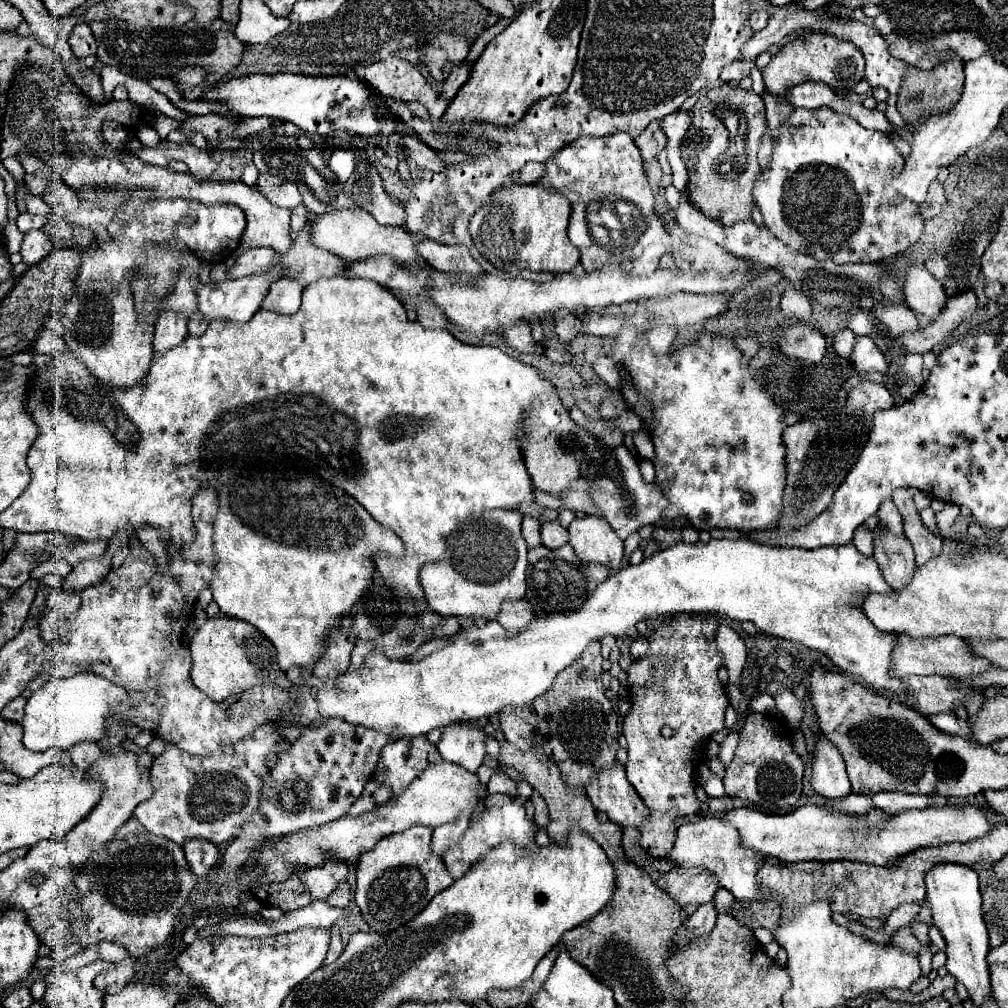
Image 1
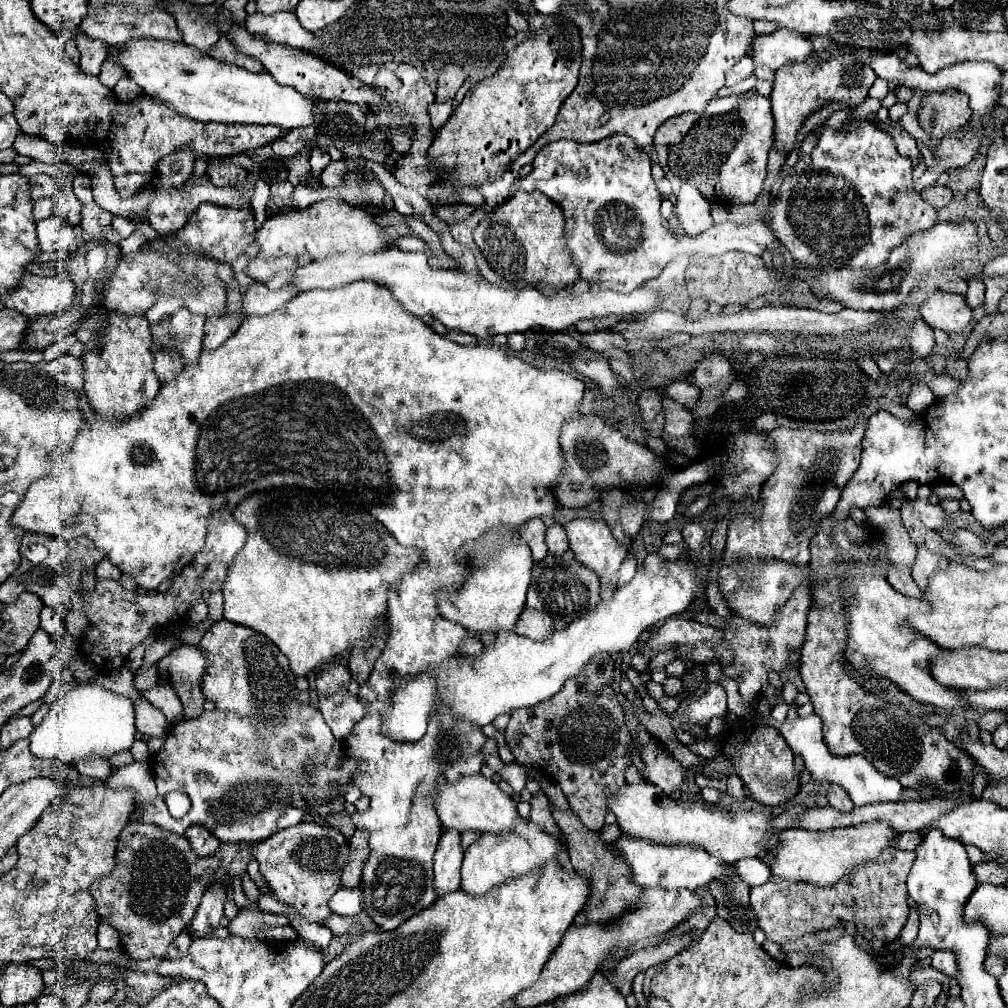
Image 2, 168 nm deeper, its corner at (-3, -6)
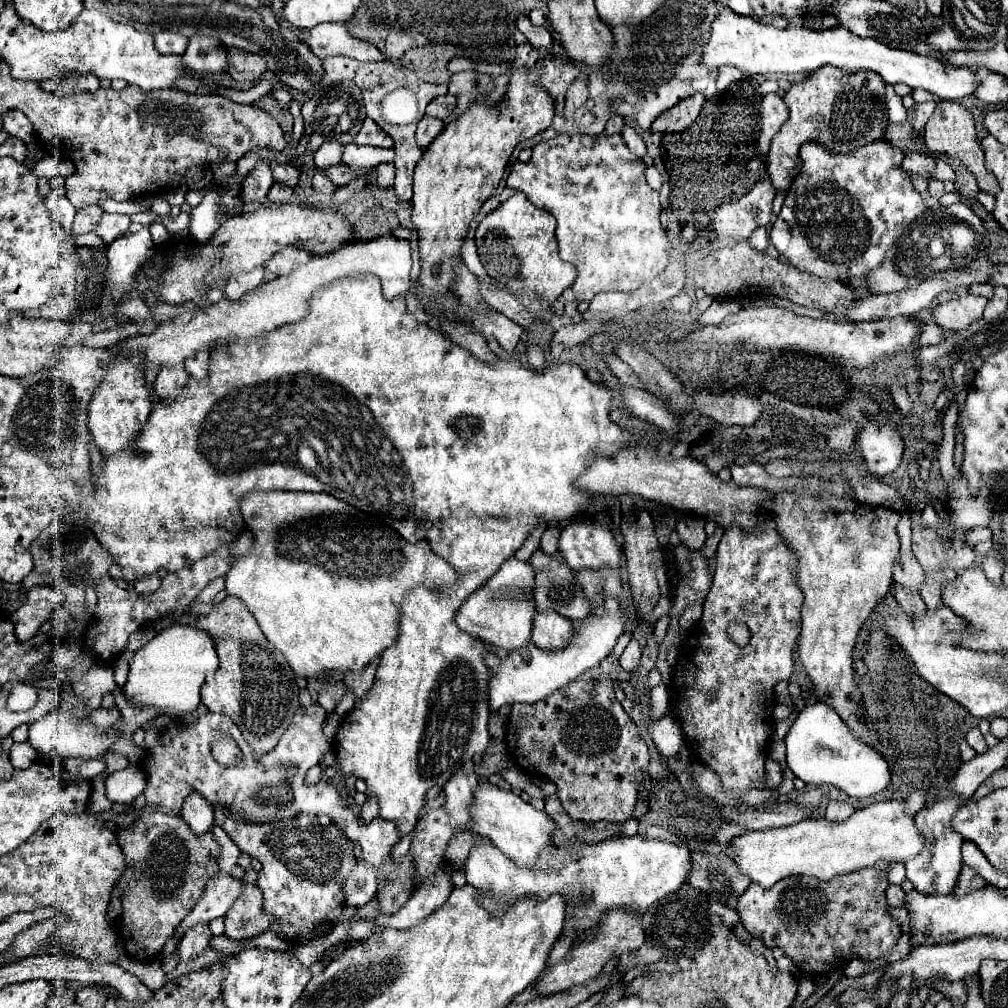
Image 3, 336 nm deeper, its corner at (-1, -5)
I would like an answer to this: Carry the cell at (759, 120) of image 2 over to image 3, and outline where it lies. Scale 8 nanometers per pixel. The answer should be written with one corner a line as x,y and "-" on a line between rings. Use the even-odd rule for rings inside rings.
765,94
761,96
761,108
759,108
759,136
757,136
757,150
761,154
767,154
771,138
779,132
783,122
789,118
789,110
781,96
777,94

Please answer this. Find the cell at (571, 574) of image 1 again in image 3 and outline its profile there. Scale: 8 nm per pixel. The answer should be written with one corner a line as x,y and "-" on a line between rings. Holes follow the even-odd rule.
537,550
529,564
535,570
535,586
533,586
533,596
535,596
535,604
537,610
547,610
553,608
557,614
569,618
569,620
581,620
591,612
589,602
585,602
585,594
581,594
581,590
577,590
577,582
573,582
573,572
567,566
565,558
557,552
557,554
545,554
541,550

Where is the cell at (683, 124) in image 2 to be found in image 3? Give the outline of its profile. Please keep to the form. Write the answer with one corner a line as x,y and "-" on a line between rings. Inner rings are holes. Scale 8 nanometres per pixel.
699,92
683,98
673,108
659,114
655,118
655,122
651,124
651,130
653,132
681,132
681,130
689,128
695,122
695,118
699,116
703,102
705,102
705,96

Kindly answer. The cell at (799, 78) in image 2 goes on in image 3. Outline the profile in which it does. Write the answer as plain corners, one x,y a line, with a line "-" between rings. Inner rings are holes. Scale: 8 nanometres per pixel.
823,66
807,80
793,84
785,94
789,106
789,120
775,134
767,154
767,176
775,192
787,192
793,178
801,170
799,148
805,142
821,142
827,150
847,154
875,140
885,138
889,118
885,116
885,82
871,70
859,70
849,74
841,68

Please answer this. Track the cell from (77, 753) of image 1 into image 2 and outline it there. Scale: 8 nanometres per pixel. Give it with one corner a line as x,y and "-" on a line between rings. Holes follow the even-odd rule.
95,755
95,757
85,757
85,759
77,761
75,767
77,767
77,771
79,771
81,775
87,775
87,777
91,777
91,779
101,779
101,781
105,781
105,779
111,775
111,765
109,765
109,761
103,759
103,757
97,757
97,755

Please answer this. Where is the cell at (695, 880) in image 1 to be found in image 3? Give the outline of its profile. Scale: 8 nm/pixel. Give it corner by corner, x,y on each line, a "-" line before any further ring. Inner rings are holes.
613,912
609,914
603,922
601,922
601,934
589,942
577,942
571,948
571,956
567,958
567,966
563,966
563,960
559,964
555,964
553,968
549,968
543,976
543,980
537,982
537,992
543,996
549,996
553,992
561,992
561,990
569,990
571,986
583,984
587,980
591,980
595,974
599,974
605,966
605,962
609,962
611,958
619,958
621,952
627,950
635,950
637,946
641,946
643,942
643,930
641,930
641,916
633,914
633,912

